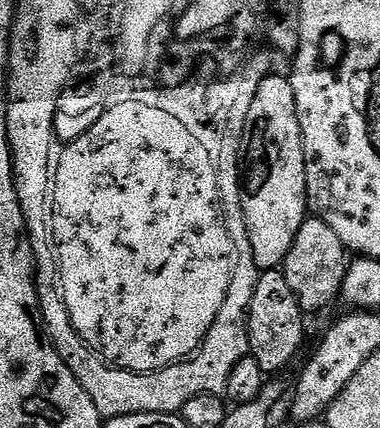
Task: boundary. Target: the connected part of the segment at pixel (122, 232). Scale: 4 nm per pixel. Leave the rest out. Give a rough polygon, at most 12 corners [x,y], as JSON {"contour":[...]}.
{"contour":[[125,104],[59,153],[61,293],[112,367],[205,341],[235,259],[205,151]]}

